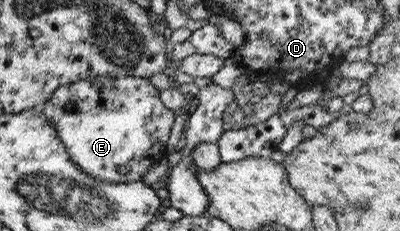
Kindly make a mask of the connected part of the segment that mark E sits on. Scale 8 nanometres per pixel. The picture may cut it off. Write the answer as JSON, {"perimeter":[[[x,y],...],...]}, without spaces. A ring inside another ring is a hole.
{"perimeter":[[[107,74],[89,76],[61,85],[49,95],[47,101],[40,104],[38,115],[45,119],[49,128],[53,128],[55,136],[66,148],[69,160],[83,174],[99,182],[113,183],[141,181],[152,163],[165,156],[166,142],[175,119],[173,111],[163,107],[159,100],[159,91],[148,79],[134,76],[113,77]],[[119,166],[127,168],[127,172],[119,174]]]}

